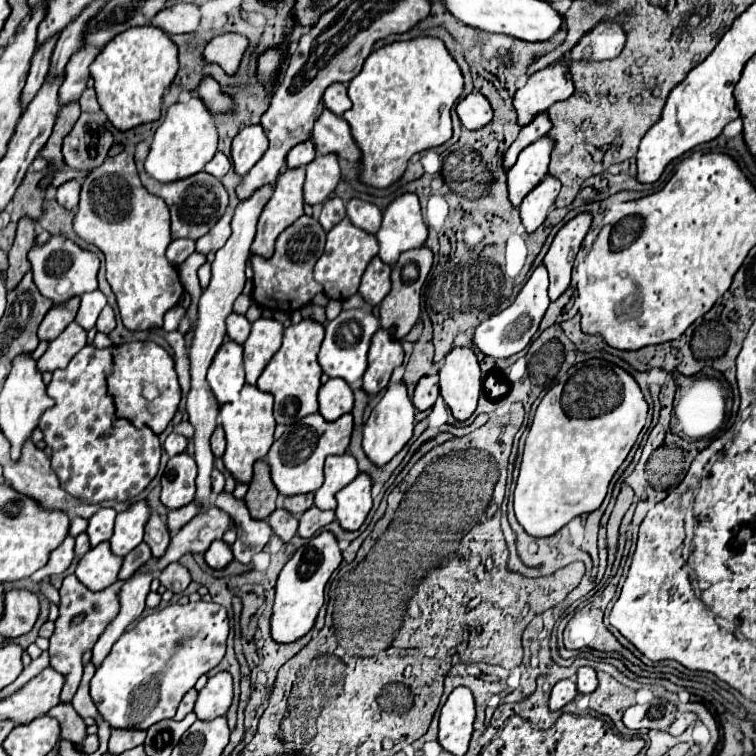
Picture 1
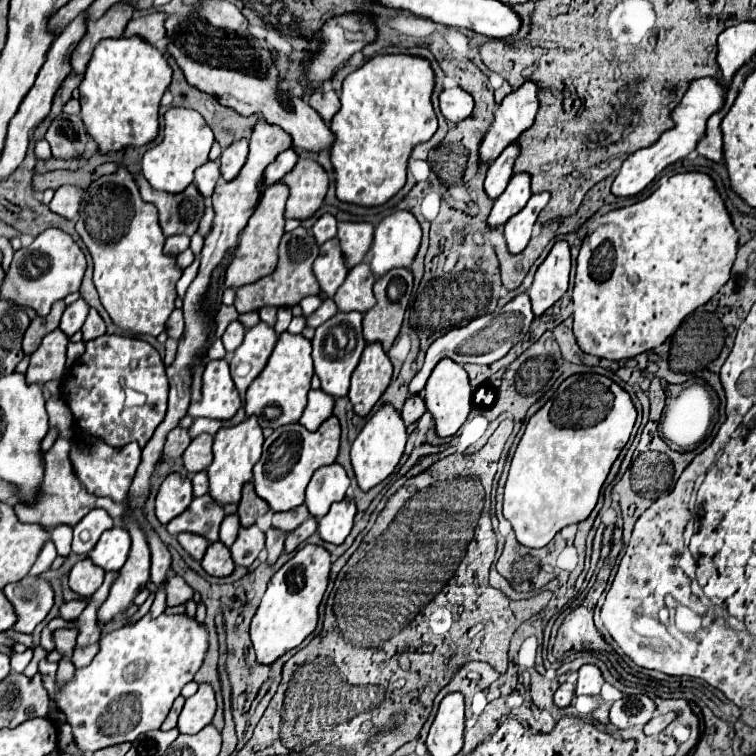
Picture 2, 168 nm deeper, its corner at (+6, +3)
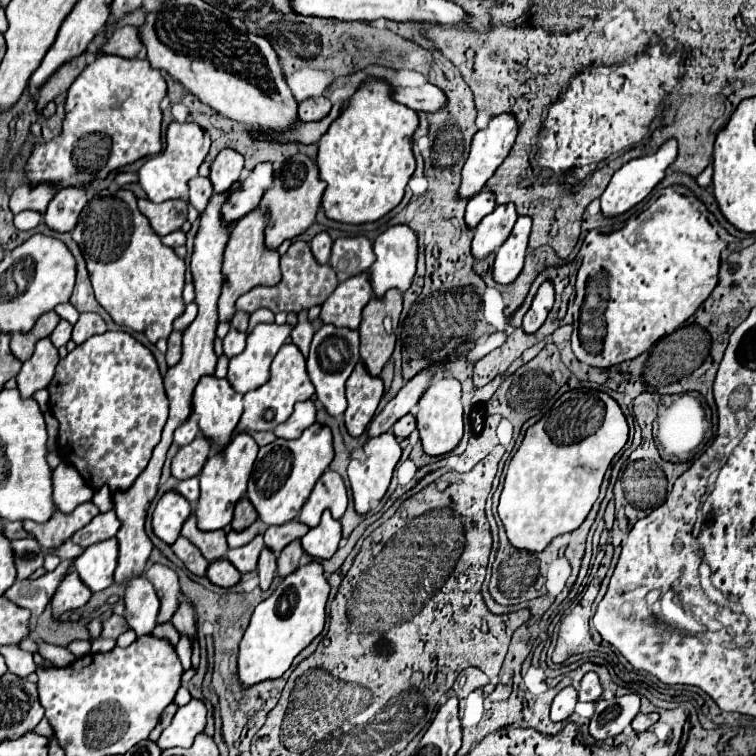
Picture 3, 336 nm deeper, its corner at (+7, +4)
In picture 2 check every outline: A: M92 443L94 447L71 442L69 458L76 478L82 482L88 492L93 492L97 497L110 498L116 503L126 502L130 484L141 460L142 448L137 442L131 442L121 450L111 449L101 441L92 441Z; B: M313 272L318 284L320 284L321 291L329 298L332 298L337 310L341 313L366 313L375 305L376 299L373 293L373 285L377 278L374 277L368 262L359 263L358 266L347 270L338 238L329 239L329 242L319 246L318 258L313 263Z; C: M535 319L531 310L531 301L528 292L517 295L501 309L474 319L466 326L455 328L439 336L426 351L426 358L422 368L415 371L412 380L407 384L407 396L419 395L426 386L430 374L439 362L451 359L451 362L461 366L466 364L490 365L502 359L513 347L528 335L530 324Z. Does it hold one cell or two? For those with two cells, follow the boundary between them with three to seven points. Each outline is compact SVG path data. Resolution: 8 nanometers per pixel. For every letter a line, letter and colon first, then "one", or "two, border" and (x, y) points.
A: one
B: two, border (349, 270), (340, 284), (332, 297)
C: one

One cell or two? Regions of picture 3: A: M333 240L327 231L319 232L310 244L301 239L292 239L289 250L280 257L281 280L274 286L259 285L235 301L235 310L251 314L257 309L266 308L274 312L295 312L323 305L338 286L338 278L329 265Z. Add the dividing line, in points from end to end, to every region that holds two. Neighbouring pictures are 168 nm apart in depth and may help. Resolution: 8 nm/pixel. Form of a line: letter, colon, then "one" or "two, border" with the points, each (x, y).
A: two, border (310, 244), (312, 255), (321, 264), (328, 263)

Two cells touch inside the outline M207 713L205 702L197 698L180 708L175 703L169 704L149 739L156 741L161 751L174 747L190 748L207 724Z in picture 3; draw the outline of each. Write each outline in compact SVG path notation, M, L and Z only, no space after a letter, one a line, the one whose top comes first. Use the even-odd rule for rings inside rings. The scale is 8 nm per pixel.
M197 698L178 708L171 724L156 741L161 751L174 747L190 748L207 724L207 713L205 702Z
M175 703L169 704L169 707L167 707L167 709L164 710L163 715L160 716L160 720L157 723L157 726L155 726L151 734L149 734L149 739L157 741L159 736L161 736L164 730L168 728L169 724L171 724L173 718L175 717L177 709L178 709L177 704Z

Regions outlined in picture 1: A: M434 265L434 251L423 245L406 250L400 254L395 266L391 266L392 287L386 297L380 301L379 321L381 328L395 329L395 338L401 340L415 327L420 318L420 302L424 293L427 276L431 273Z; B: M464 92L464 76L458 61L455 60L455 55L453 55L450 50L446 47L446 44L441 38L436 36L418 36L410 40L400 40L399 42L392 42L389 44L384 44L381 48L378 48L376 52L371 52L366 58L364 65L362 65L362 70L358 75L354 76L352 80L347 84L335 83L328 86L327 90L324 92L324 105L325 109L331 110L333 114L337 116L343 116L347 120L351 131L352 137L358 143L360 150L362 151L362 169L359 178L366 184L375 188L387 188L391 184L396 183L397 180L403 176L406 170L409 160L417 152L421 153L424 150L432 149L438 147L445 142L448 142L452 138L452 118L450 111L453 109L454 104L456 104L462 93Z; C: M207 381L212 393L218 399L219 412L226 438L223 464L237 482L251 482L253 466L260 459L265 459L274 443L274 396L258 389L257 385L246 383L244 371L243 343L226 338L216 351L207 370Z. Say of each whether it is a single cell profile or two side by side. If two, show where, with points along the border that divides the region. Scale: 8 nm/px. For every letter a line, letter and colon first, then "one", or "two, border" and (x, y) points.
A: one
B: two, border (348, 85), (347, 95), (352, 104), (343, 115)
C: two, border (245, 382), (238, 396), (233, 401), (227, 401), (221, 405)

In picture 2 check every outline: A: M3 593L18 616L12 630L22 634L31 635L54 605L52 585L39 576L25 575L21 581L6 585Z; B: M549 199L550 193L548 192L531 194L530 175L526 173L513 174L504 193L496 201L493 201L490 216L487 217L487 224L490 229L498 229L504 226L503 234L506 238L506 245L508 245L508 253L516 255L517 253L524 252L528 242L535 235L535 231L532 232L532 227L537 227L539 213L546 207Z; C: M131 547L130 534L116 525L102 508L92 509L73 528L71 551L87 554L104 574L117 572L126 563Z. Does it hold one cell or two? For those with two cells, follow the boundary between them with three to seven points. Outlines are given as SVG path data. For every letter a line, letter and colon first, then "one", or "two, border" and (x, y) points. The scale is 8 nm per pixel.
A: one
B: two, border (531, 194), (522, 208), (502, 225)
C: two, border (115, 524), (97, 539), (87, 554)

